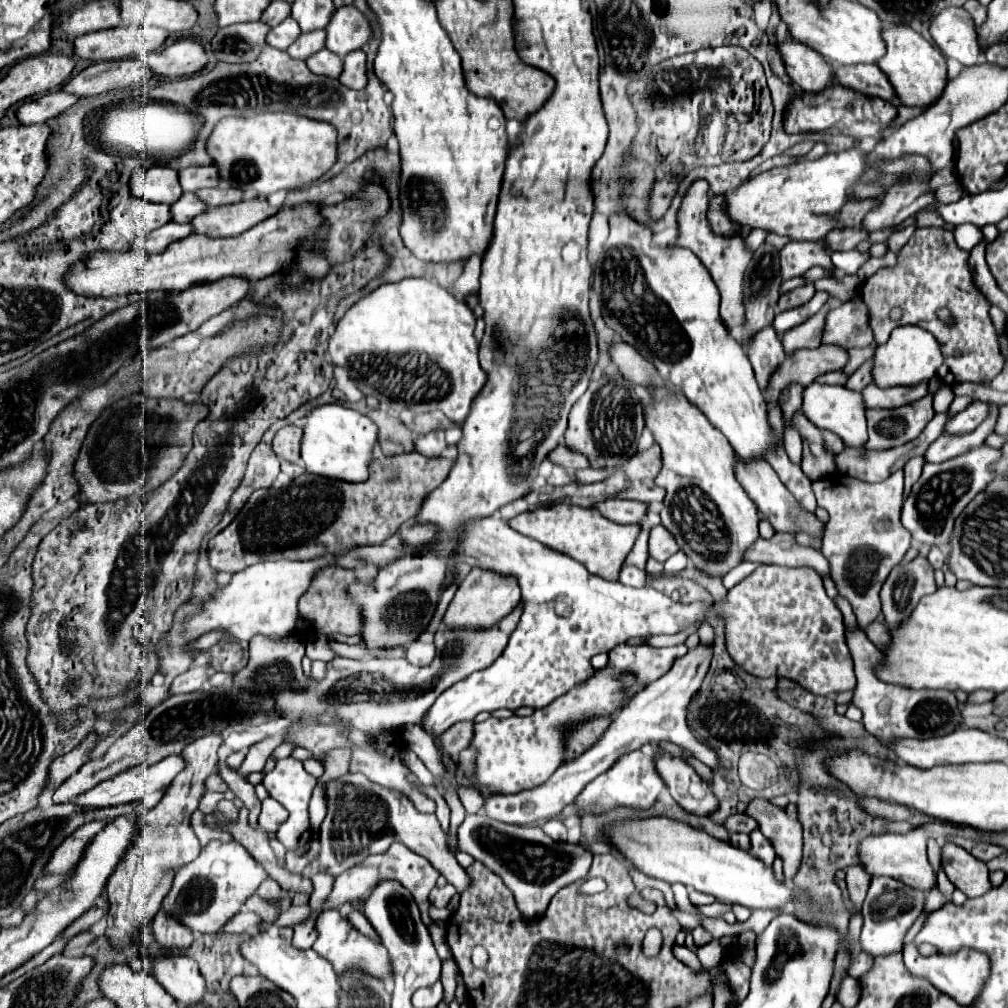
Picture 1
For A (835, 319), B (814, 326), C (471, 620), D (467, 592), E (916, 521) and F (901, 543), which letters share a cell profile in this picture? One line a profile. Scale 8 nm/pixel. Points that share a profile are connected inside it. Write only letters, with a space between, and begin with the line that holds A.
A
B
C D
E
F

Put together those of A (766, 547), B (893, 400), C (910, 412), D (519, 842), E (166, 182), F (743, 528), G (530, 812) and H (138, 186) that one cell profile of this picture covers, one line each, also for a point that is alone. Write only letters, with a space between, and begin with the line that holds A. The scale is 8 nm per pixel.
A
B
C
D
E H
F
G

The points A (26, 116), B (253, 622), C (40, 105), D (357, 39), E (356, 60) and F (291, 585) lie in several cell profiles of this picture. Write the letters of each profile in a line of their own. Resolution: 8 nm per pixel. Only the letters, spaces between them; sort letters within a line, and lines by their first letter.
A C
B F
D
E

